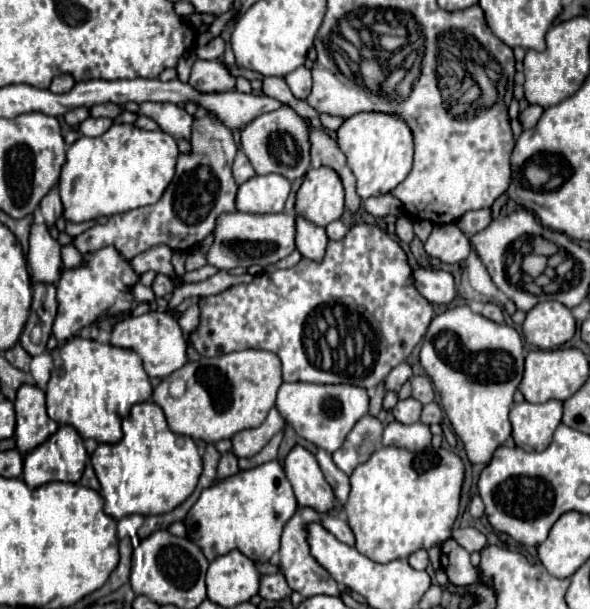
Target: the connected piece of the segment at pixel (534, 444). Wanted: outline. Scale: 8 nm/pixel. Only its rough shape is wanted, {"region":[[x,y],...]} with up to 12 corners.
{"region":[[520,402],[510,410],[512,438],[542,452],[562,420],[562,402]]}

